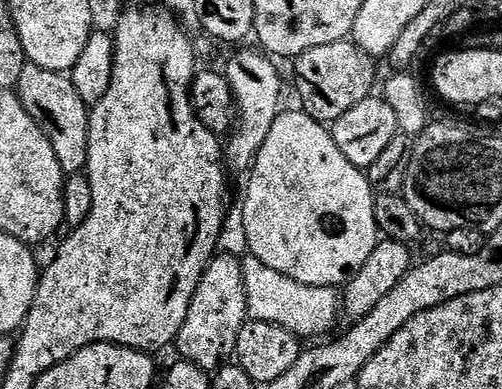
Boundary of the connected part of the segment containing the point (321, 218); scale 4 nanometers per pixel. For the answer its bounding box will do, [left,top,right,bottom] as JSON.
[240,110,374,291]

